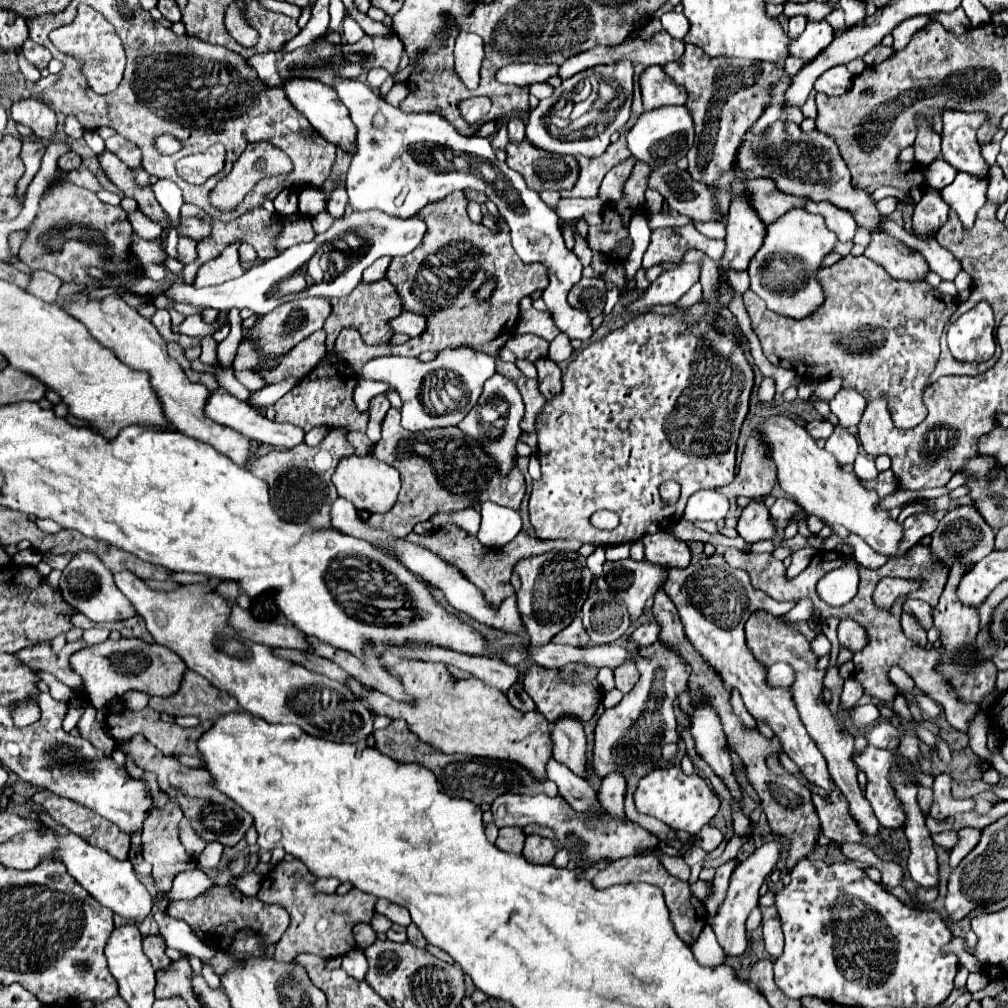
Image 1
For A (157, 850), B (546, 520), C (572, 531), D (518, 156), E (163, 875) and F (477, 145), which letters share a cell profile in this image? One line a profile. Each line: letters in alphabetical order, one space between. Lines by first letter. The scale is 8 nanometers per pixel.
A E
B C
D
F

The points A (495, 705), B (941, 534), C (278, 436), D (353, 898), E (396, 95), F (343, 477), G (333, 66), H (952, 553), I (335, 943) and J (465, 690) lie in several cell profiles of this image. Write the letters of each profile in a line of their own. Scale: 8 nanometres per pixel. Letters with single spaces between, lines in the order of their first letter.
A J
B H
C
D I
E
F
G

